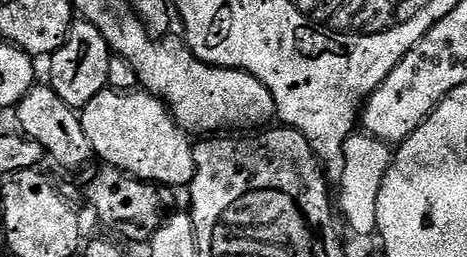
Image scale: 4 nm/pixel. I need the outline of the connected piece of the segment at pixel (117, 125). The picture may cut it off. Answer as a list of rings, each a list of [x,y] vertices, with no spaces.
[[[105,89],[91,99],[79,112],[82,129],[90,137],[92,153],[101,164],[117,167],[136,179],[145,179],[165,189],[187,188],[191,184],[194,165],[193,140],[172,118],[164,100],[143,89],[114,91]]]

